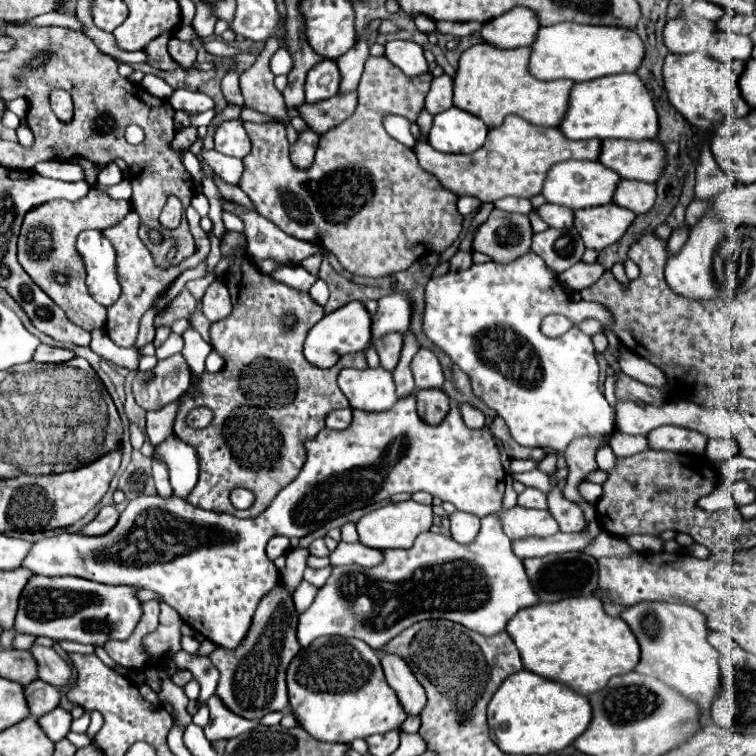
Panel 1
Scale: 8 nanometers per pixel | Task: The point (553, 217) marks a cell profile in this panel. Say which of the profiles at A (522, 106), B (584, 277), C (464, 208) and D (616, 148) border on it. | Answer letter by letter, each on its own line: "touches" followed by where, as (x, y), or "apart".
A: apart
B: apart
C: apart
D: apart

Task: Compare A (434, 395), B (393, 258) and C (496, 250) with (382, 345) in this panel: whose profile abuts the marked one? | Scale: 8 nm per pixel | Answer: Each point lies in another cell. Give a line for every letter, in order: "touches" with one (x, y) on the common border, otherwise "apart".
A: apart
B: apart
C: apart

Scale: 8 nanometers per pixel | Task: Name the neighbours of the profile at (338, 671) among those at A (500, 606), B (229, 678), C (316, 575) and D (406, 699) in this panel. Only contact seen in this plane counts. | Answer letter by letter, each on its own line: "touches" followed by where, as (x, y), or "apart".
A: touches (344, 636)
B: touches (286, 678)
C: apart
D: touches (391, 686)

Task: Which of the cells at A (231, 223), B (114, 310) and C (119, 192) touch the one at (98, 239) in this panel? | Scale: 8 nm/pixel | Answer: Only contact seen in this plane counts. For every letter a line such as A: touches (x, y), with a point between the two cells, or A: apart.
A: apart
B: touches (116, 267)
C: apart

